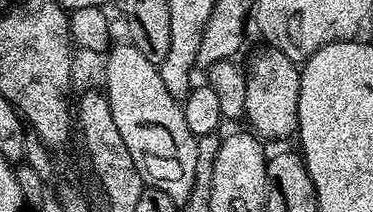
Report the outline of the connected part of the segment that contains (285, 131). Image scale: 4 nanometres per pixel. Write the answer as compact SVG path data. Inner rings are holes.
M261 46L245 66L247 93L244 103L246 121L255 128L254 133L265 139L281 140L293 136L298 124L300 67L282 51Z

